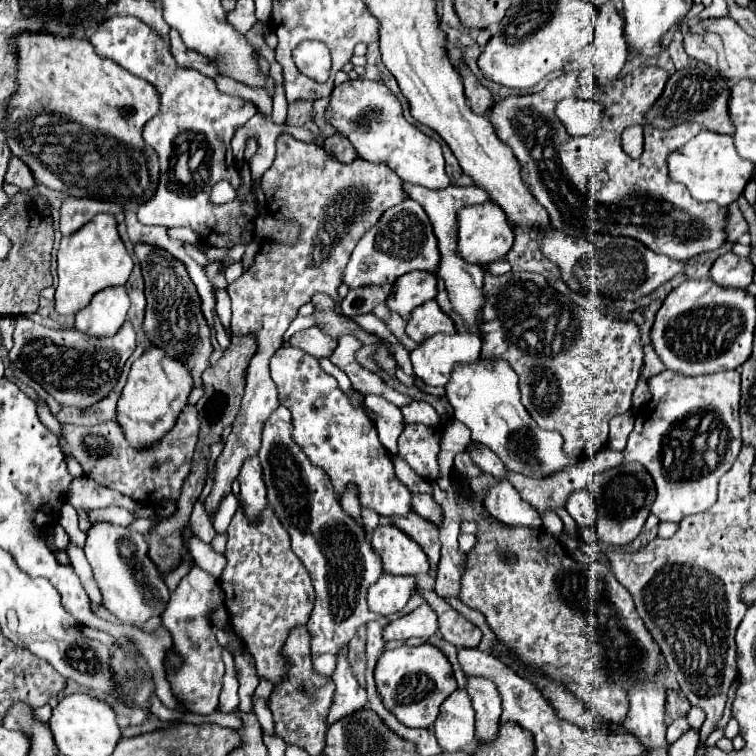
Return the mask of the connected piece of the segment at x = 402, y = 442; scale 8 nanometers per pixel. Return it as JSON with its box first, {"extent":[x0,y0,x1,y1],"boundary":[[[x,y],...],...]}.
{"extent":[398,424,442,481],"boundary":[[[406,424],[398,439],[398,457],[406,461],[414,473],[432,481],[438,479],[438,449],[442,429],[422,424]]]}

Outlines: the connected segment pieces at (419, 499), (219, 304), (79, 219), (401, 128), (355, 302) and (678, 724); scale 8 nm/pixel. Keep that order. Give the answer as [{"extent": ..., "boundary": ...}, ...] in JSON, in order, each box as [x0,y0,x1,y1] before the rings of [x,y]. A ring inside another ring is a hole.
[{"extent":[411,493,440,525],"boundary":[[[412,493],[411,506],[414,513],[418,513],[418,515],[422,515],[422,517],[426,517],[426,519],[430,519],[430,521],[434,521],[438,525],[440,511],[434,505],[434,499],[432,499],[430,493],[420,493],[420,495]]]},{"extent":[216,289,230,329],"boundary":[[[216,289],[216,313],[222,321],[222,325],[228,329],[230,327],[230,297],[226,293],[226,289]]]},{"extent":[60,197,123,235],"boundary":[[[66,197],[60,207],[60,233],[72,235],[74,231],[82,229],[90,219],[98,213],[120,213],[123,208],[117,203],[96,201],[96,199],[80,199],[80,197]]]},{"extent":[326,79,450,189],"boundary":[[[348,79],[336,85],[326,109],[326,123],[344,135],[362,159],[376,163],[386,161],[388,167],[394,169],[406,183],[430,189],[442,189],[450,185],[450,179],[444,171],[440,145],[404,119],[400,101],[386,85],[370,79]]]},{"extent":[342,285,392,317],"boundary":[[[384,285],[384,287],[360,287],[356,291],[350,291],[342,301],[342,313],[346,317],[356,317],[362,313],[370,313],[378,303],[382,303],[388,295],[390,295],[390,287],[392,285]]]},{"extent":[668,719,690,745],"boundary":[[[678,719],[678,721],[674,721],[672,725],[668,725],[668,737],[670,737],[670,745],[674,743],[674,741],[678,741],[678,737],[682,735],[682,733],[686,733],[690,729],[690,725],[688,725],[688,721],[686,719]]]}]

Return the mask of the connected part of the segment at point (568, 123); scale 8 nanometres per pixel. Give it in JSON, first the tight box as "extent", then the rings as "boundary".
{"extent":[556,99,602,135],"boundary":[[[562,99],[556,107],[556,115],[564,123],[570,135],[592,133],[602,119],[602,101],[582,101],[582,99]]]}

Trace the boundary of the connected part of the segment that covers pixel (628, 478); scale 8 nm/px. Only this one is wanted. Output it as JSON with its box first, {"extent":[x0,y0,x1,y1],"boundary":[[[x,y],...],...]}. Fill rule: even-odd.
{"extent":[588,463,656,547],"boundary":[[[622,463],[614,469],[594,475],[594,481],[592,485],[588,485],[588,491],[594,495],[598,505],[598,519],[594,525],[594,533],[598,535],[598,541],[614,547],[626,547],[638,537],[646,517],[650,515],[650,507],[656,499],[652,477],[638,463],[630,463],[630,465]]]}

